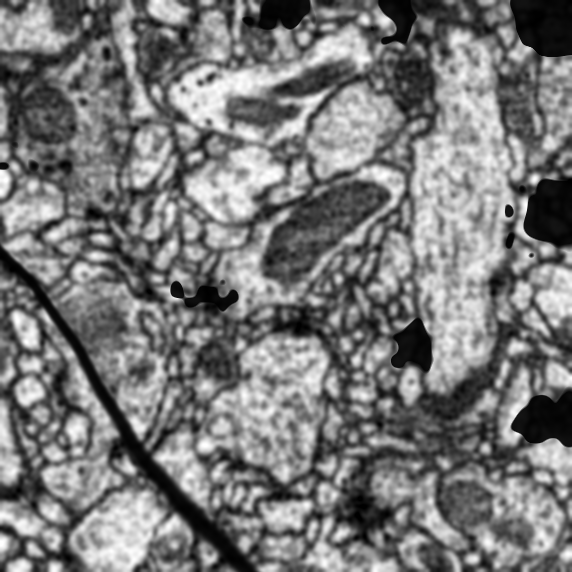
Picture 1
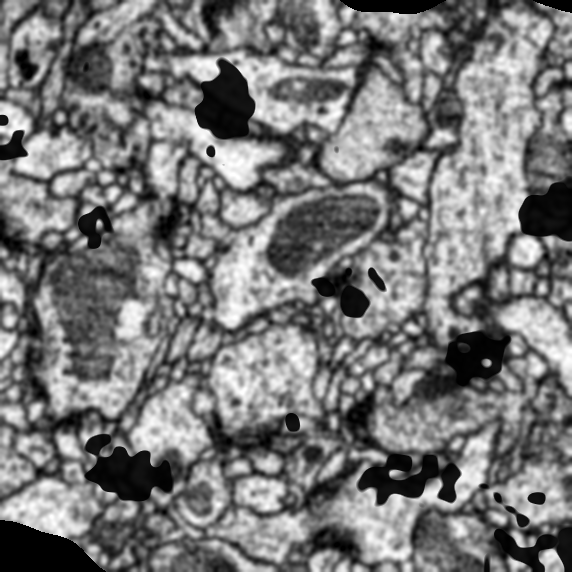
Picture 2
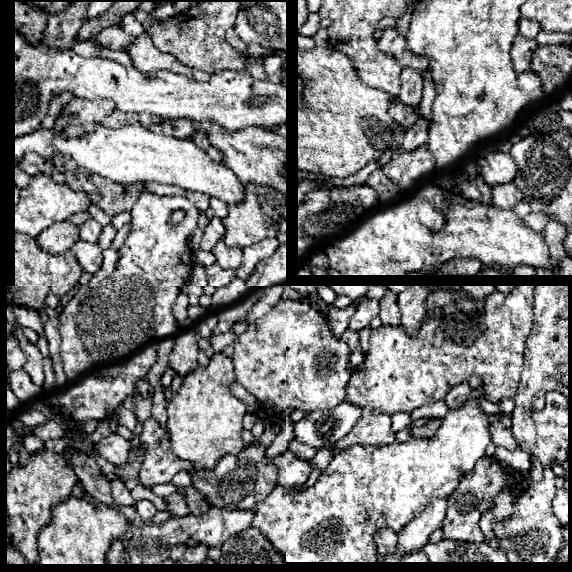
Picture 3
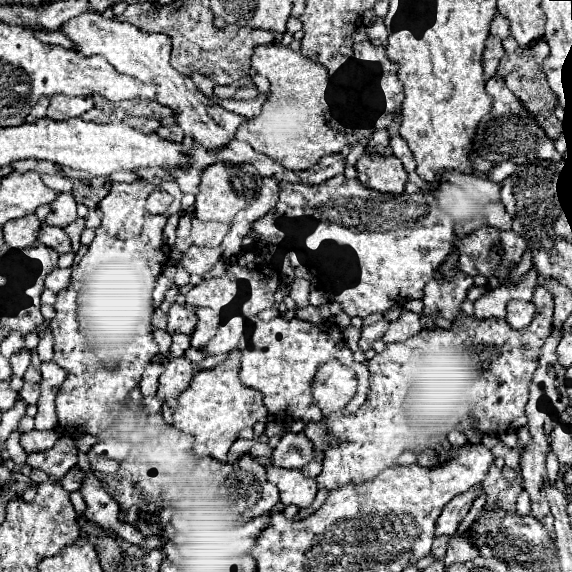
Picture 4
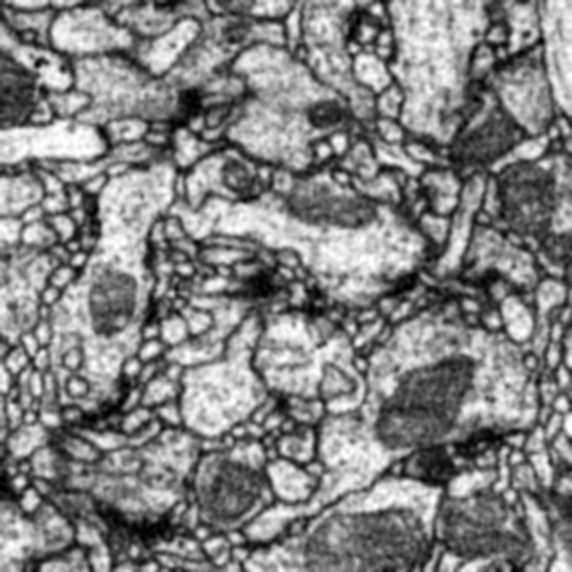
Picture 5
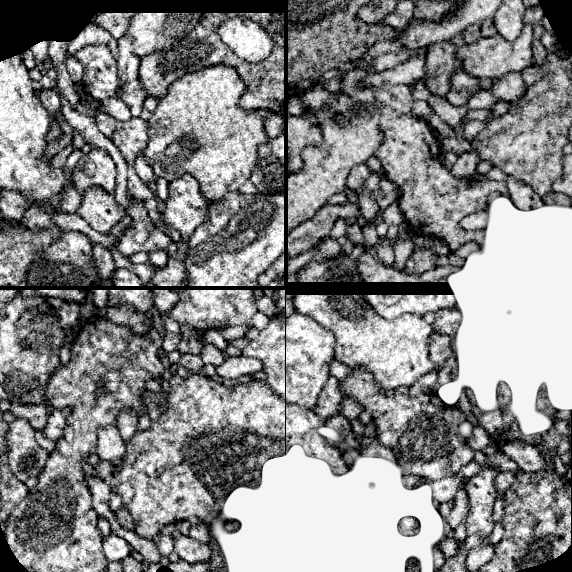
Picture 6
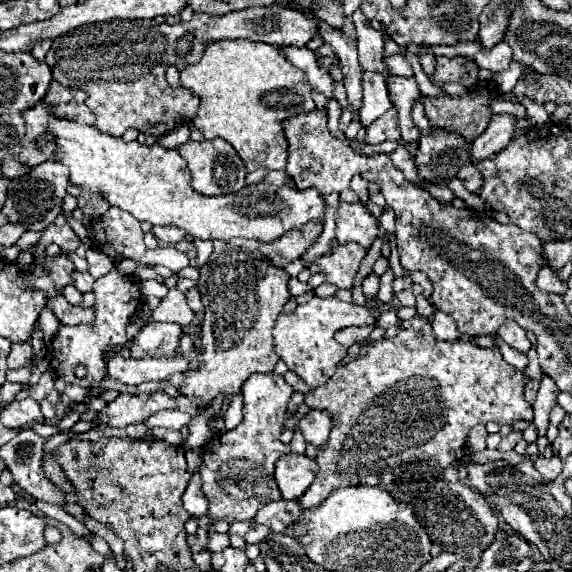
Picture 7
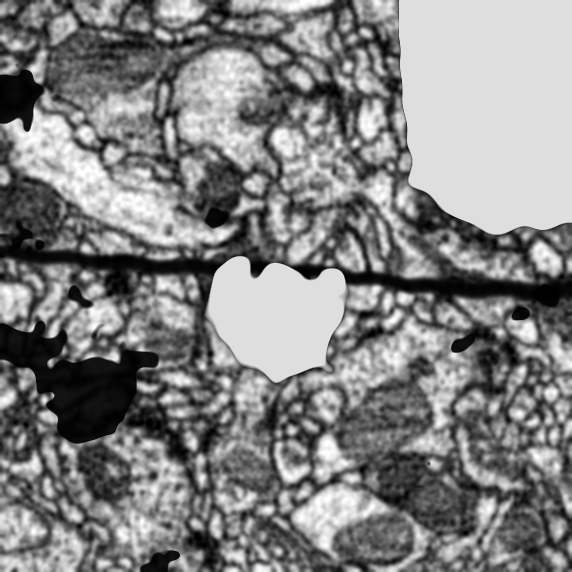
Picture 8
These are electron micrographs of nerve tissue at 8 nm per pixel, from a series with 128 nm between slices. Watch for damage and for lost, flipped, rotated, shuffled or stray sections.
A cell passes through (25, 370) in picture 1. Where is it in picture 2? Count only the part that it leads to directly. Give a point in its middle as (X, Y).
(9, 316)

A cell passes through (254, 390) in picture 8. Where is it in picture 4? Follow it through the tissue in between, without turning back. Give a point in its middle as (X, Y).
(226, 496)

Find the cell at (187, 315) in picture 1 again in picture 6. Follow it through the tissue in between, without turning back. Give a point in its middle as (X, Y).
(421, 261)

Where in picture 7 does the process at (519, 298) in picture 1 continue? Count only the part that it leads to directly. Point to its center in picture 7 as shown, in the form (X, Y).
(512, 334)

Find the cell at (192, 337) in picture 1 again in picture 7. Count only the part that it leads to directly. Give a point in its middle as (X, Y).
(130, 408)

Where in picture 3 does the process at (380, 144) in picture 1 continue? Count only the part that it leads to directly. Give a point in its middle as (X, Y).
(345, 122)

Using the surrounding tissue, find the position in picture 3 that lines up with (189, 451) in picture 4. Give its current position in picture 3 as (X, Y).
(189, 432)

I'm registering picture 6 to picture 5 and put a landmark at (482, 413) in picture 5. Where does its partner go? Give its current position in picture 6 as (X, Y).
(181, 499)

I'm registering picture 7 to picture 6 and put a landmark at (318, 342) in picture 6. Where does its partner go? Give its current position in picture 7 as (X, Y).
(281, 345)

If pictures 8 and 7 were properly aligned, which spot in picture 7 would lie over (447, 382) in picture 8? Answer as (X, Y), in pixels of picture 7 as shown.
(446, 396)

